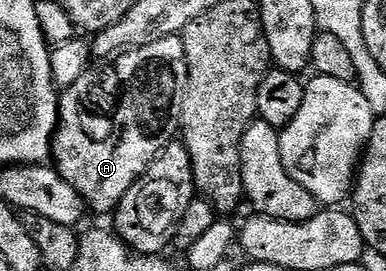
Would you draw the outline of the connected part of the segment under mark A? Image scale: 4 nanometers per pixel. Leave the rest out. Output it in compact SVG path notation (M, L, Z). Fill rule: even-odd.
M181 35L163 38L160 42L153 42L148 46L133 48L122 53L121 56L113 61L113 64L115 69L106 68L110 66L98 66L102 68L97 68L97 66L91 67L80 78L76 78L76 82L72 82L70 88L65 89L61 93L58 108L58 129L54 132L54 142L52 145L52 160L61 176L89 203L91 200L96 211L107 212L107 214L113 213L117 209L118 203L124 198L124 194L128 194L128 190L132 190L134 183L148 171L152 166L152 162L156 162L158 155L168 145L175 143L182 126L182 111L184 110L186 91L190 81L190 64L186 60L186 50Z

